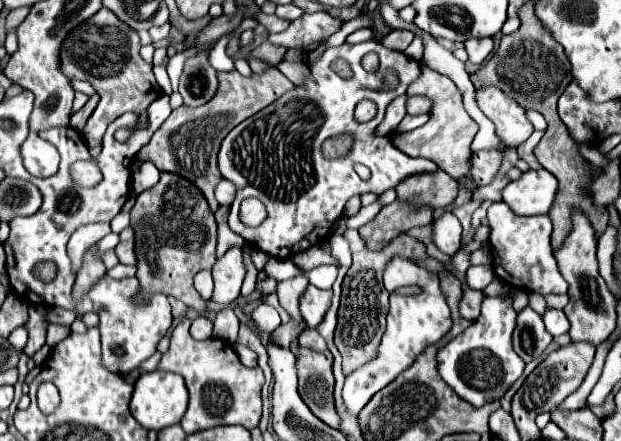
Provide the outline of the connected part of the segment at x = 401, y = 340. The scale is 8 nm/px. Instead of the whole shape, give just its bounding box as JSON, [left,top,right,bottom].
[343,257,451,415]

